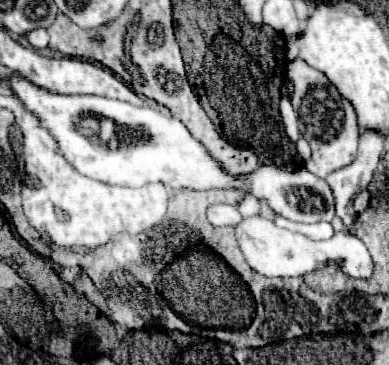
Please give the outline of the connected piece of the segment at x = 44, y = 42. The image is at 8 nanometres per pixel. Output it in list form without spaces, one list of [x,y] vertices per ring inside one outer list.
[[[36,27],[36,29],[28,31],[26,39],[28,39],[28,43],[30,43],[34,49],[44,49],[44,47],[48,47],[48,33],[46,33],[46,29],[42,29],[42,27]]]

